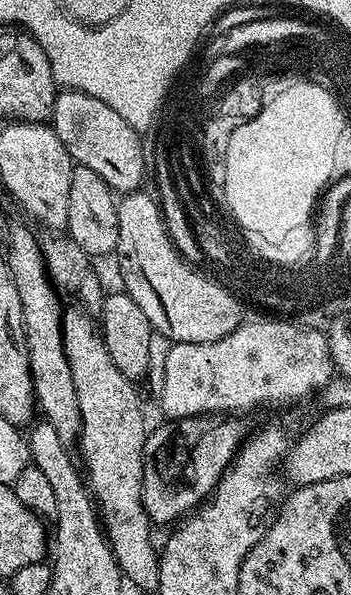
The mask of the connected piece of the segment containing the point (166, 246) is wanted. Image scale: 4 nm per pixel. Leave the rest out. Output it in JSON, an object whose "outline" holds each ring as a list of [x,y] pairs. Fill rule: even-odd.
{"outline":[[[127,192],[118,203],[120,236],[114,260],[124,278],[123,290],[138,301],[153,332],[165,335],[172,343],[205,343],[226,337],[242,322],[241,300],[223,282],[207,279],[176,251],[157,196],[146,192]]]}

